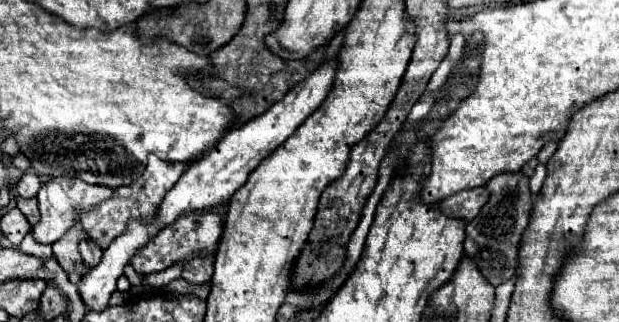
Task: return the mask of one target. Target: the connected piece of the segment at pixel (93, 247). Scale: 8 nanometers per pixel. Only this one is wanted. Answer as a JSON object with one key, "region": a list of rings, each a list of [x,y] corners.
{"region":[[[86,237],[86,239],[80,243],[80,255],[82,255],[82,259],[84,259],[86,265],[96,267],[96,265],[100,263],[100,259],[102,259],[102,249],[100,249],[92,239]]]}

